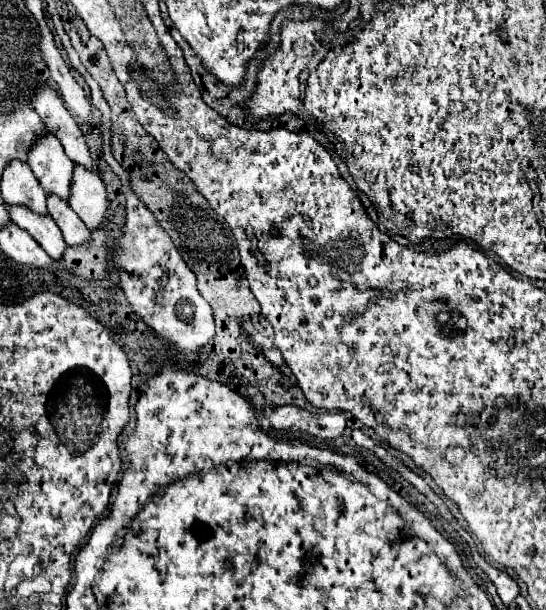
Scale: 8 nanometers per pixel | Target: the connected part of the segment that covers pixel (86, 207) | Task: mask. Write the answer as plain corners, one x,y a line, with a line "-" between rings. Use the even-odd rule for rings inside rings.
76,166
68,204
90,230
96,230
106,222
110,200
104,182
84,166

